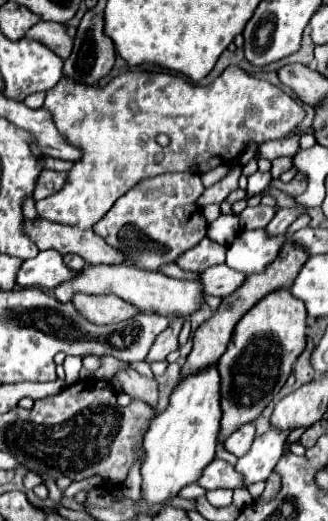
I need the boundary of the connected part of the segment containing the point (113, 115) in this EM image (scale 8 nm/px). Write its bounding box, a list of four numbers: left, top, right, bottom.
[35,65,305,229]

